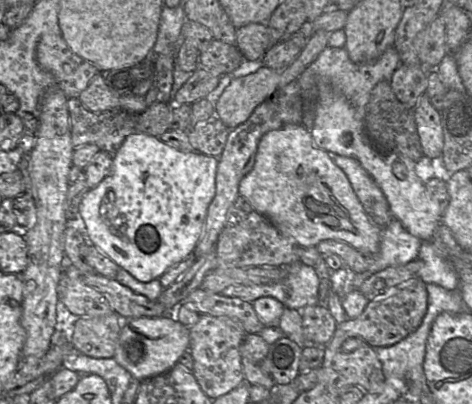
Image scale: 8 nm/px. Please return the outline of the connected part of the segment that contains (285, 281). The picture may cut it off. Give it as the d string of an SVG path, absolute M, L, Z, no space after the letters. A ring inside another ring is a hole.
M301 261L278 267L285 267L287 271L286 276L280 282L273 284L229 286L221 294L227 297L237 297L250 303L261 297L273 297L279 300L285 307L296 310L306 306L318 305L320 278L313 267Z

